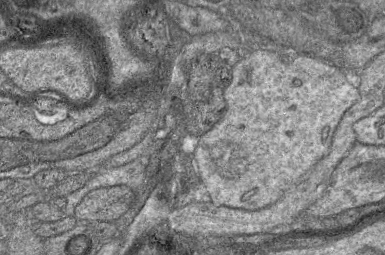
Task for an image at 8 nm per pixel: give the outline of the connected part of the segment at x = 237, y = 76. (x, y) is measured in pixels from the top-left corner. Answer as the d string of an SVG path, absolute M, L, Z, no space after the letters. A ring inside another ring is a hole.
M275 42L242 53L231 69L231 82L223 89L224 115L199 138L193 159L209 201L230 208L259 210L278 201L324 158L341 118L360 95L347 71Z

